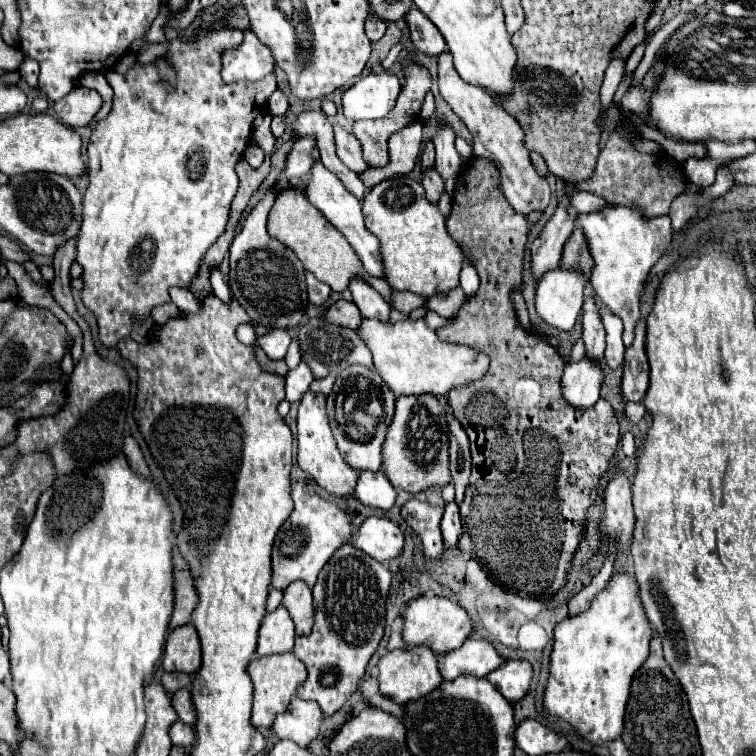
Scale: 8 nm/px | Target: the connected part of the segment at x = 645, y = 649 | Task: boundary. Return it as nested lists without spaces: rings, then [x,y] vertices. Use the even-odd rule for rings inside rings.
[[[629,570],[611,576],[585,612],[567,616],[555,626],[555,646],[543,698],[549,714],[569,722],[591,744],[621,736],[629,688],[635,672],[649,656],[653,634],[635,576]]]

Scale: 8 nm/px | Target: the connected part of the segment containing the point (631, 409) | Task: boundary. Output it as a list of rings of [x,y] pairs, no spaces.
[[[639,402],[639,404],[625,404],[625,414],[627,414],[627,418],[631,422],[639,422],[647,414],[647,408],[645,408],[643,402]]]

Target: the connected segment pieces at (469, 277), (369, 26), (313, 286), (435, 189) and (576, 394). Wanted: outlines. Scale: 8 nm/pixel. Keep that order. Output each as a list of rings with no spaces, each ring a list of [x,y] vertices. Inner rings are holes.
[[[467,262],[460,272],[460,287],[466,296],[471,296],[478,290],[480,278],[475,267]]]
[[[369,16],[367,22],[365,22],[365,32],[375,42],[375,40],[379,40],[385,34],[385,22],[379,20],[377,16]]]
[[[307,274],[307,290],[309,290],[309,302],[315,306],[325,306],[331,298],[331,288],[325,286],[321,280],[317,280],[313,274]]]
[[[429,168],[423,172],[423,188],[427,192],[429,202],[437,202],[441,192],[443,192],[443,178],[435,168]]]
[[[583,356],[579,362],[569,362],[563,374],[563,396],[569,404],[577,408],[589,408],[599,400],[599,390],[603,384],[605,372],[601,362]]]

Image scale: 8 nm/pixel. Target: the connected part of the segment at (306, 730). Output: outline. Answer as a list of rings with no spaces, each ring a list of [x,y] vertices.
[[[293,698],[287,712],[279,714],[275,718],[273,730],[277,732],[277,736],[289,738],[293,742],[297,742],[299,746],[307,746],[313,738],[317,738],[321,722],[323,722],[325,714],[321,712],[321,708],[315,702],[307,702],[301,698]]]

